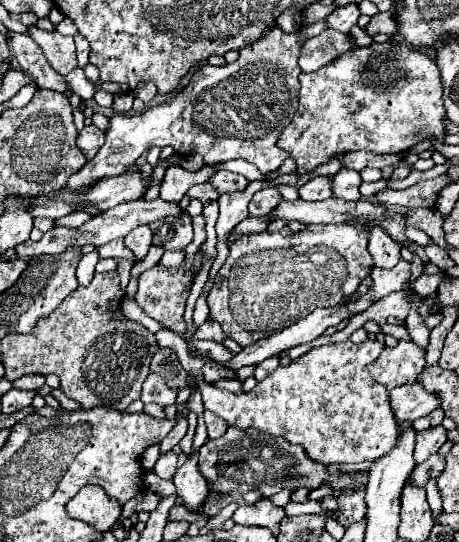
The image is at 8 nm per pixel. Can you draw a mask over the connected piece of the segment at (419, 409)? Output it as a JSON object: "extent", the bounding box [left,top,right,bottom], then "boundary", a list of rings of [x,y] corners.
{"extent":[390,382,440,421],"boundary":[[[419,382],[395,387],[390,391],[396,421],[416,421],[440,407],[438,397],[428,393]]]}

